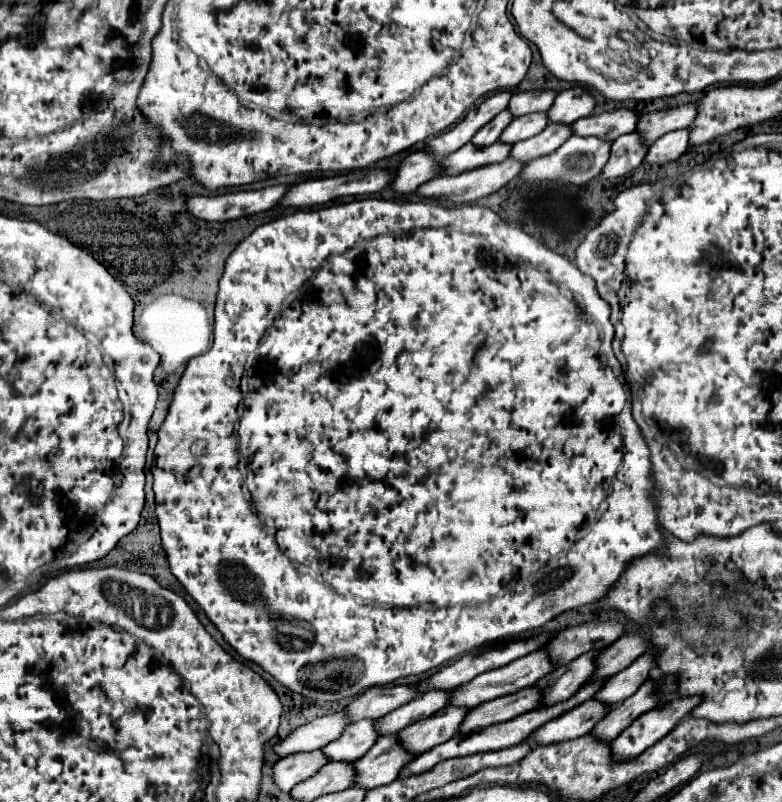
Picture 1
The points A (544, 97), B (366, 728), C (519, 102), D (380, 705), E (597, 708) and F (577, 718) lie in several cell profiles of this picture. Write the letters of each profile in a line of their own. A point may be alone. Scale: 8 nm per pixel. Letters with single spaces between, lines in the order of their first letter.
A C
B
D
E F

